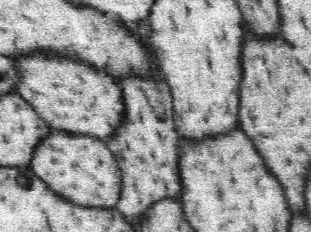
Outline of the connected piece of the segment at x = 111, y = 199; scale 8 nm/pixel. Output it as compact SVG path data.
M53 132L45 144L37 150L33 172L47 184L51 192L55 192L61 200L81 208L93 210L115 210L122 191L122 172L107 146L99 140L83 140L79 136L67 136L61 132Z

